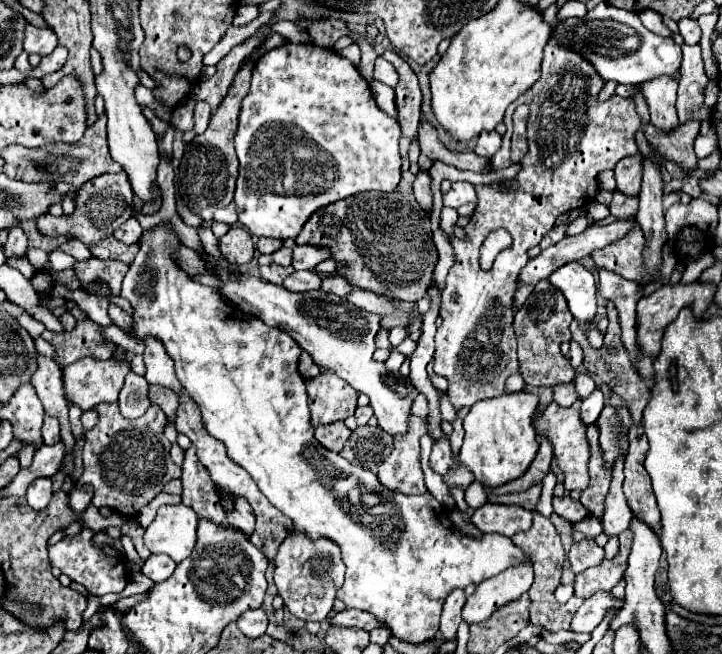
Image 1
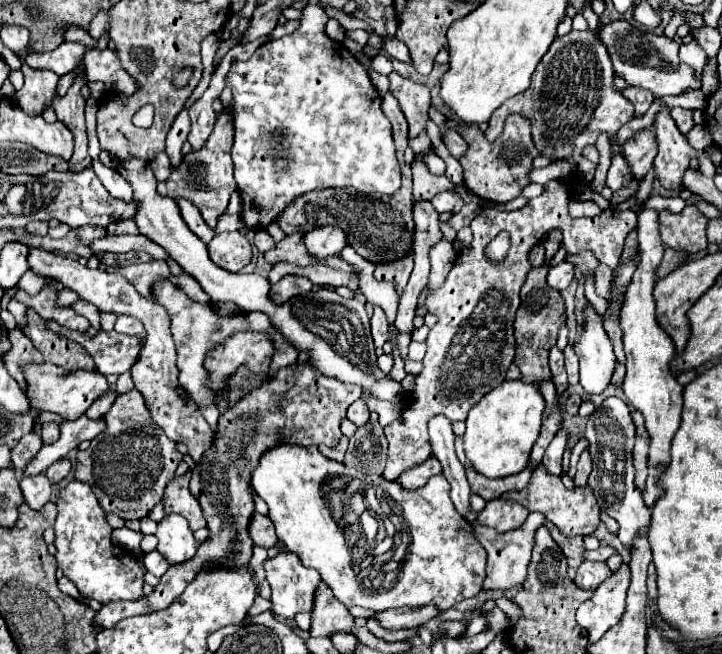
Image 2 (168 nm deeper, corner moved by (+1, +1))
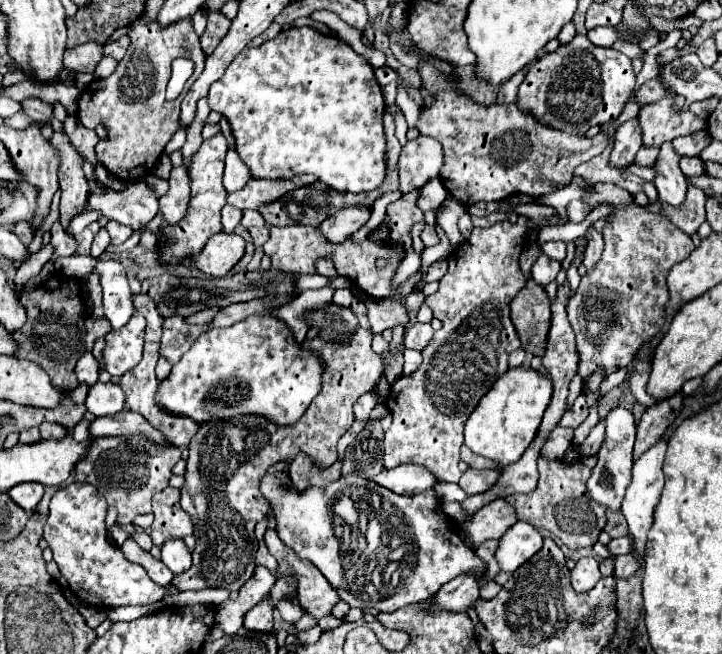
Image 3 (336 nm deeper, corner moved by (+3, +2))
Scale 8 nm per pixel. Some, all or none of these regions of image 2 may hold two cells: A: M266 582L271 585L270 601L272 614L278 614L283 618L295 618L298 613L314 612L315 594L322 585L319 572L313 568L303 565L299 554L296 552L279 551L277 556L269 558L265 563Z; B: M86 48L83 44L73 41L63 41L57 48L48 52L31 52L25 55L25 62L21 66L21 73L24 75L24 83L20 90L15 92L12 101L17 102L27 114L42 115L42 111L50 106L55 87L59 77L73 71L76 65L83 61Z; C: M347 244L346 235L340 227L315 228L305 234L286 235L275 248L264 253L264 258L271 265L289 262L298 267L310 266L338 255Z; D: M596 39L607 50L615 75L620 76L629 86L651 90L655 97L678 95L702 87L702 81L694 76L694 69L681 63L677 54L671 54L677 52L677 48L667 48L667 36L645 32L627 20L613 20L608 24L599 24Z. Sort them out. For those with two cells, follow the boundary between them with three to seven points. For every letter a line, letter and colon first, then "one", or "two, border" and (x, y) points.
A: one
B: two, border (25, 62), (33, 68), (49, 69), (59, 76)
C: two, border (304, 234), (302, 239), (306, 251), (316, 262)
D: one

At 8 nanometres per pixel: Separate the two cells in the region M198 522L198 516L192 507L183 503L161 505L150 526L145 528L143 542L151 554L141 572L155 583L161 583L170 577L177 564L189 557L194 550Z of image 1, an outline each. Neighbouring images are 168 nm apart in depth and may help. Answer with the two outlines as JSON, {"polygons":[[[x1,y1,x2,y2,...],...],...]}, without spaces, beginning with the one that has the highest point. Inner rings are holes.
{"polygons":[[[183,503,164,504,158,509,155,518,148,528,145,528,143,542,151,554,168,555,177,564,189,557,197,540,198,516,192,507]],[[150,554,142,567,142,573,155,583,165,581,176,569,177,563,165,554]]]}

